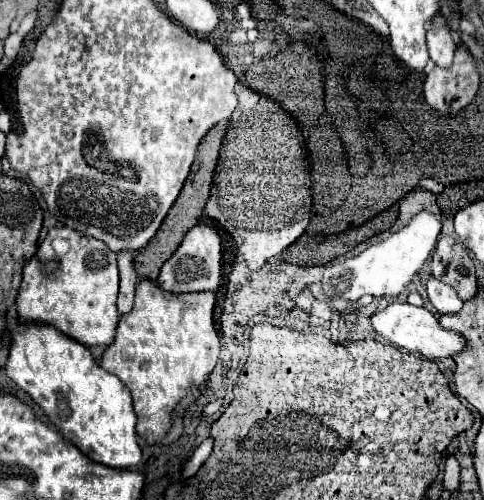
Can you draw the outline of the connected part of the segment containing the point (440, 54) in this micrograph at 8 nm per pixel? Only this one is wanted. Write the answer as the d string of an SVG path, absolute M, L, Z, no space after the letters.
M443 16L433 18L433 24L427 30L427 48L429 48L429 58L439 68L451 68L457 46L449 34L449 28Z

